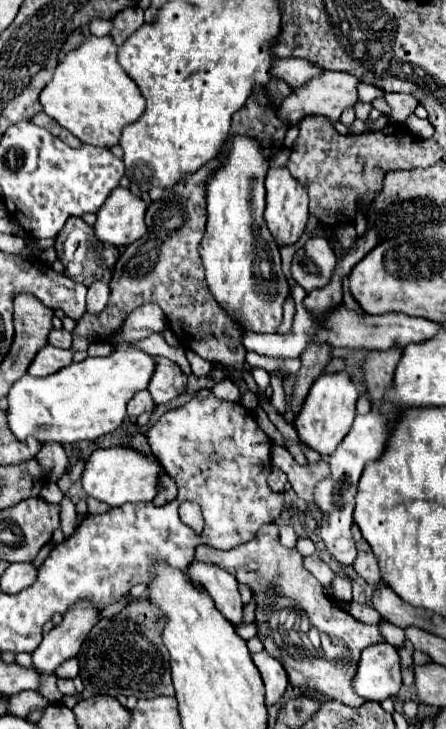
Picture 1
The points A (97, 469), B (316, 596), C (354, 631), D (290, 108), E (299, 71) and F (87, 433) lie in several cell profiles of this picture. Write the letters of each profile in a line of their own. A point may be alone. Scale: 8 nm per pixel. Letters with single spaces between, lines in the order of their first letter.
A
B C
D
E
F

